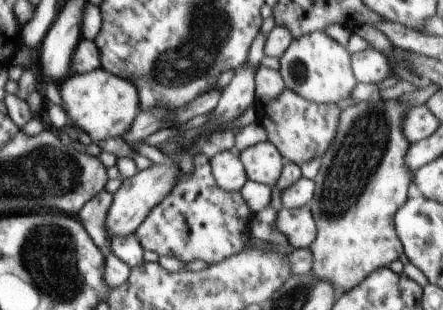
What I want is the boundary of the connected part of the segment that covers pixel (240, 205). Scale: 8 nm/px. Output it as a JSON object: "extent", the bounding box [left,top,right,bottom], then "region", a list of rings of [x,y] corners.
{"extent":[135,155,253,265],"region":[[[195,155],[193,165],[190,174],[180,171],[172,193],[164,195],[160,204],[148,211],[148,217],[140,223],[135,235],[142,249],[159,257],[175,257],[183,263],[198,259],[216,265],[245,249],[253,213],[240,192],[223,191],[216,184],[205,155]]]}

